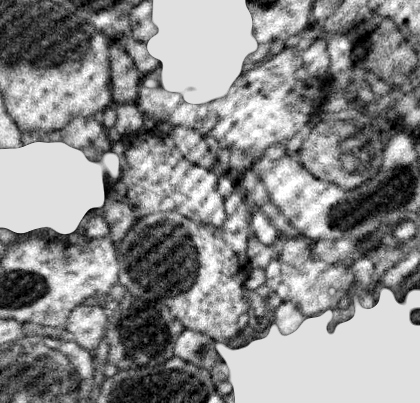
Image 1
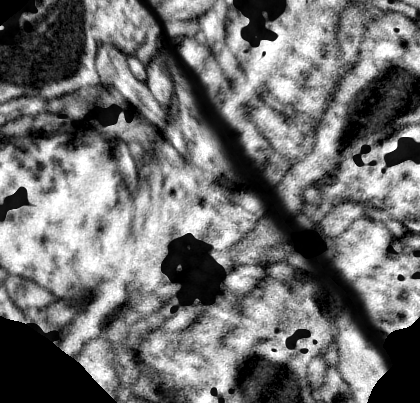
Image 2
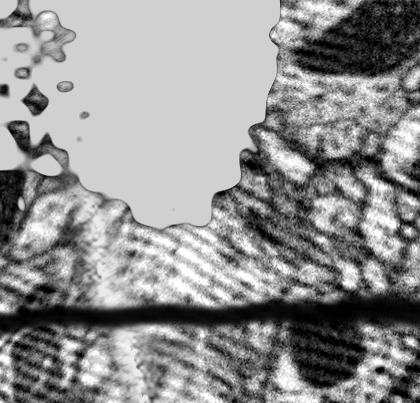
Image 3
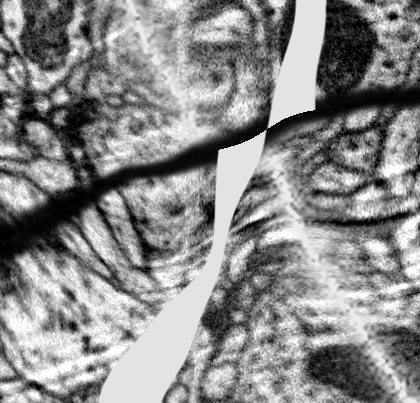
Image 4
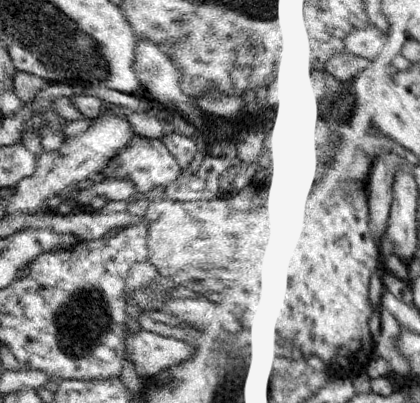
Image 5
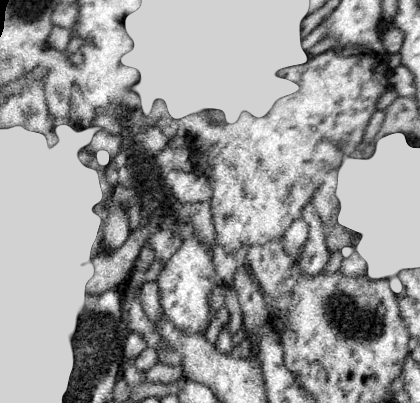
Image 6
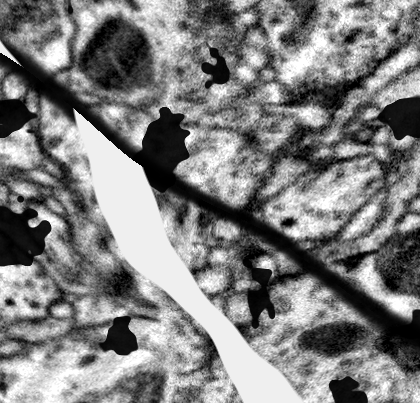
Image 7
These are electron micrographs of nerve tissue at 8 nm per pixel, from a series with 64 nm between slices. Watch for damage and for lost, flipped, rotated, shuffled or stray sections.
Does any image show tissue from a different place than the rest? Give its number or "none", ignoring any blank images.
1

